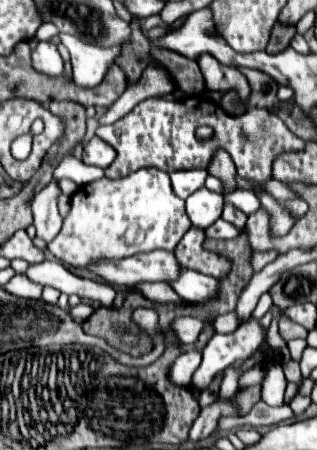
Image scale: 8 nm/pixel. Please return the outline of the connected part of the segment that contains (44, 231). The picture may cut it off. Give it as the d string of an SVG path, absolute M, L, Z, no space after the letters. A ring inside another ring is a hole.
M53 178L35 198L33 198L33 226L37 228L37 236L41 236L45 242L51 242L57 232L61 230L61 216L57 212L57 198L61 190L57 180Z

